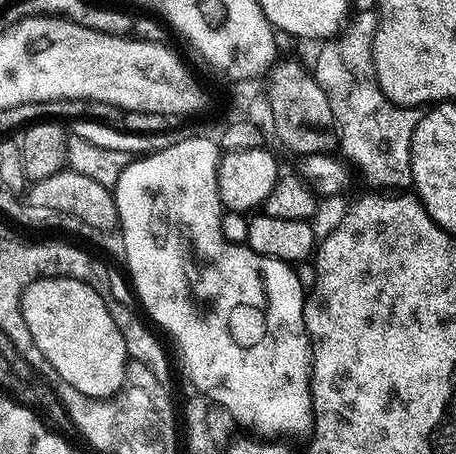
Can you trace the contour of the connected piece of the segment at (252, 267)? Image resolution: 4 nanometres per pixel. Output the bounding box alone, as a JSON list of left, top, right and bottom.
[112,137,314,438]

